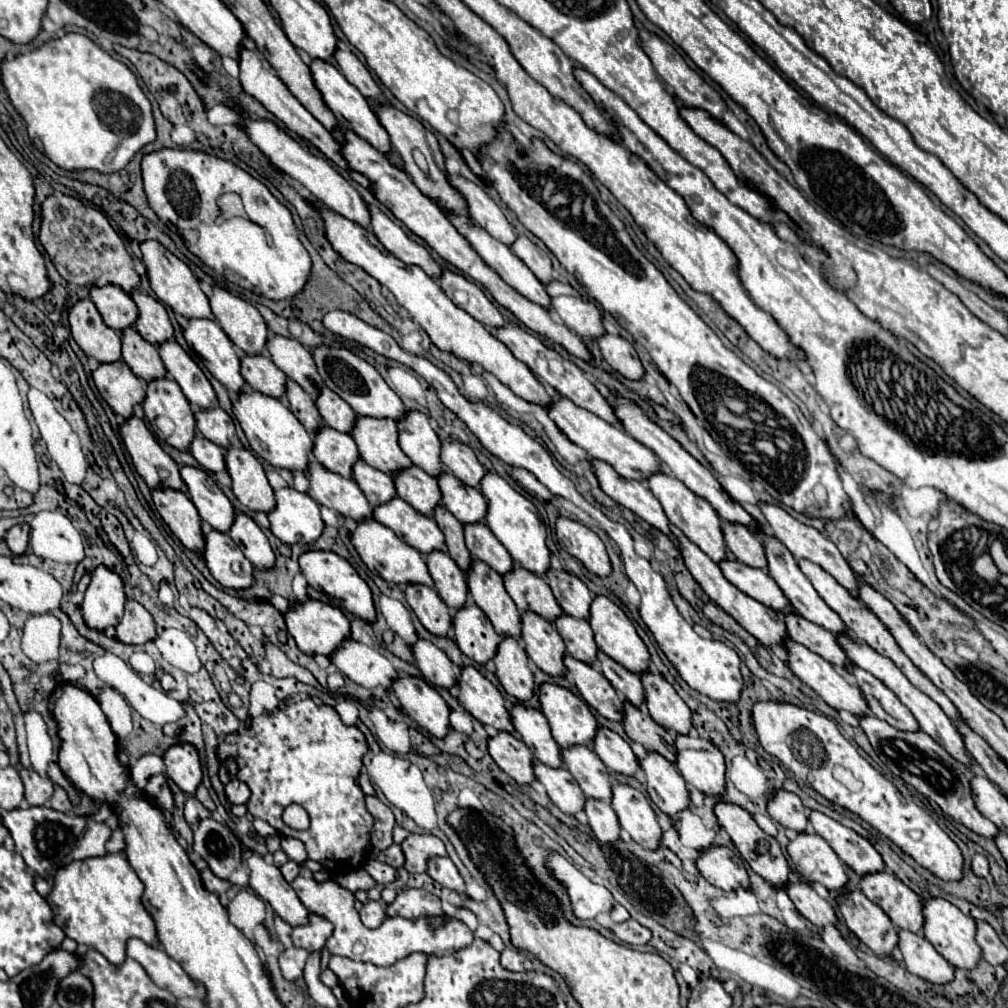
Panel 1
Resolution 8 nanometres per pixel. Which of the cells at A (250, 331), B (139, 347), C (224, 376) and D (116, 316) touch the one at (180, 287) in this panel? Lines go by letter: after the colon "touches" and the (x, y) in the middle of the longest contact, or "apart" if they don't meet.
A: touches (210, 309)
B: apart
C: touches (202, 317)
D: apart

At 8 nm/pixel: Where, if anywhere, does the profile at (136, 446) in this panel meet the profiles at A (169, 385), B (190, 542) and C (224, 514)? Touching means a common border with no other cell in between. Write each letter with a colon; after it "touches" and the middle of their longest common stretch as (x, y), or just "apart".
A: touches (151, 429)
B: touches (169, 488)
C: touches (181, 479)

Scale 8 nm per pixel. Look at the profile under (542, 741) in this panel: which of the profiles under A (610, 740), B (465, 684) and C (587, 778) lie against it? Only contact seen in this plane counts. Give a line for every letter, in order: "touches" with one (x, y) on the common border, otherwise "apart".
A: apart
B: touches (511, 720)
C: touches (561, 757)

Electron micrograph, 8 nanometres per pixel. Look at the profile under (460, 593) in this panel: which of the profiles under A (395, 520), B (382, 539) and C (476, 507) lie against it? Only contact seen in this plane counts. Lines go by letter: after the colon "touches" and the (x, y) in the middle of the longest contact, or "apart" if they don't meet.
A: touches (436, 549)
B: touches (428, 570)
C: apart

